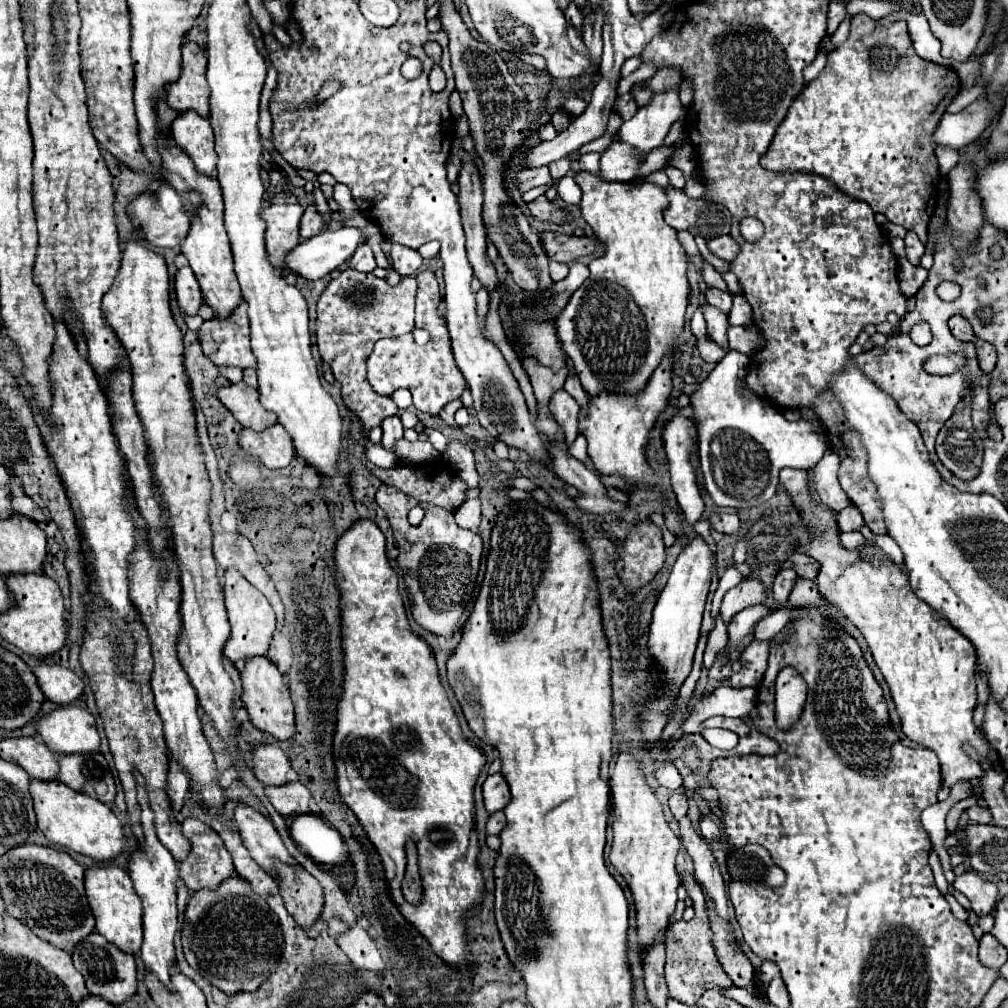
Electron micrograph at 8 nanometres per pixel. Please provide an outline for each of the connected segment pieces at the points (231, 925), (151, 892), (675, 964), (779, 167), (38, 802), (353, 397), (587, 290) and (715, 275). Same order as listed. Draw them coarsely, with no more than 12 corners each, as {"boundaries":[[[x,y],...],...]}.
{"boundaries":[[[238,875],[196,891],[184,957],[226,995],[274,973],[276,913]],[[140,773],[144,845],[128,871],[142,901],[142,959],[168,989],[178,869],[158,841]],[[688,873],[682,885],[694,919],[670,925],[670,997],[696,1004],[730,989],[716,959],[706,901]],[[860,13],[760,165],[926,241],[958,91]],[[30,781],[48,841],[114,859],[126,845],[102,801]],[[346,269],[316,343],[342,399],[376,427],[398,407],[366,379],[374,343],[414,329],[416,279]],[[588,171],[606,253],[556,335],[582,387],[636,393],[680,355],[686,251],[664,187]],[[703,258],[703,279],[708,287],[728,293],[721,274]]]}

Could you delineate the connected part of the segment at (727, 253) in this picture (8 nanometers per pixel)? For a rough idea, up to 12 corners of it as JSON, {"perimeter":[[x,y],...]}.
{"perimeter":[[722,235],[708,241],[708,249],[724,261],[736,259],[740,245]]}

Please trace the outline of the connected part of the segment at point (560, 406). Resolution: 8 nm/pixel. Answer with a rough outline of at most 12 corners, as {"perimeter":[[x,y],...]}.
{"perimeter":[[566,391],[550,401],[550,413],[564,429],[566,445],[578,435],[580,405]]}

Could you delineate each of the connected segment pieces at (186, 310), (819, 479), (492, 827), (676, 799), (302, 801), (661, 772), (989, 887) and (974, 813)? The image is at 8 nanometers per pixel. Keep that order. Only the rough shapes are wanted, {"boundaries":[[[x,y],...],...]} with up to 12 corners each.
{"boundaries":[[[188,265],[174,277],[178,305],[196,315],[204,301]],[[832,451],[814,467],[820,501],[842,511],[850,505],[838,483],[838,457]],[[502,811],[492,813],[486,823],[488,835],[500,835],[506,827]],[[673,794],[668,801],[672,815],[680,820],[687,815],[688,799]],[[300,781],[264,793],[282,817],[310,813],[312,797]],[[663,762],[654,775],[660,785],[676,790],[683,784],[677,768]],[[974,871],[956,877],[976,915],[988,915],[998,887]],[[970,807],[966,813],[974,823],[990,823],[992,815],[986,807]]]}

